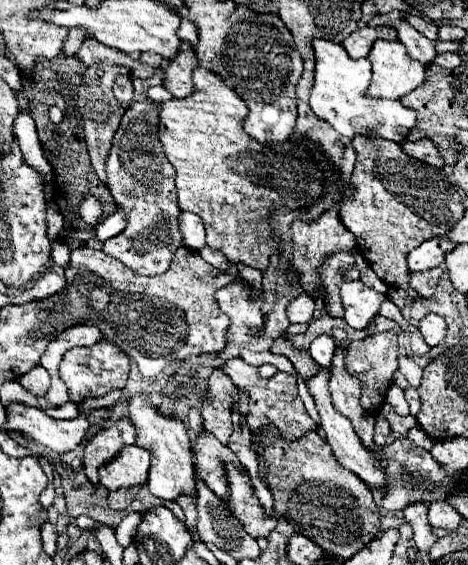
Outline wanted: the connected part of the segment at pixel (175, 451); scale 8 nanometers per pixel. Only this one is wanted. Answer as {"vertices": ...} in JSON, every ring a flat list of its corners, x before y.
{"vertices":[[135,393,129,397,129,419,137,431,137,445,147,449,153,457,153,465,149,465,149,491,159,499,175,501,181,493,195,495,195,459,189,441,189,433,185,423,175,415,165,415,157,405,149,401,147,395]]}

